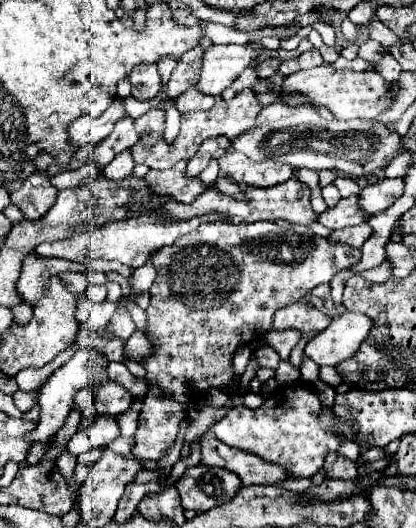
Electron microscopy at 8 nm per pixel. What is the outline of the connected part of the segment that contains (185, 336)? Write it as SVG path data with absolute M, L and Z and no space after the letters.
M208 222L178 238L172 246L156 250L150 260L158 274L154 286L150 288L150 306L146 308L146 338L152 342L154 352L142 362L148 384L158 386L164 394L170 394L182 404L190 402L194 394L204 394L210 388L230 388L232 396L240 394L240 380L234 380L232 368L236 348L268 332L278 308L310 294L314 286L330 282L334 274L356 264L360 256L362 252L358 248L316 236L308 226L278 226L274 222L238 226L228 222Z

